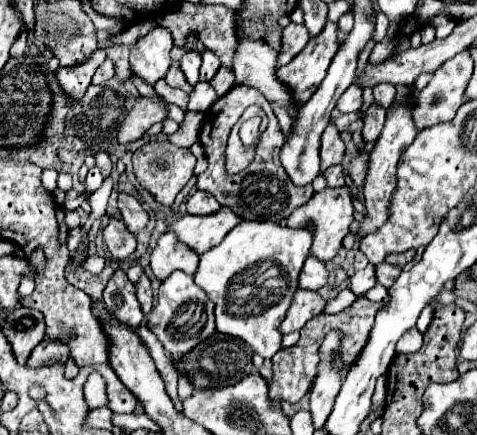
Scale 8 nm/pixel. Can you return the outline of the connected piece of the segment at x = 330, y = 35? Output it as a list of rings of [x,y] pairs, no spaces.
[[[327,22],[323,32],[317,38],[309,40],[303,52],[299,52],[287,66],[279,68],[277,76],[295,88],[295,100],[299,100],[299,108],[323,82],[337,48],[337,24]]]

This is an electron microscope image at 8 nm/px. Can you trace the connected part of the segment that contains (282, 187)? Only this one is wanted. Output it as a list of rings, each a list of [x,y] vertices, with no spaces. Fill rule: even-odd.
[[[243,84],[233,86],[225,94],[225,102],[215,102],[209,108],[207,116],[209,118],[203,120],[199,140],[205,148],[209,168],[197,178],[197,190],[213,194],[221,206],[231,208],[243,220],[257,220],[257,222],[267,222],[267,220],[269,222],[279,222],[283,218],[289,218],[289,214],[295,208],[303,206],[313,196],[313,188],[295,188],[291,184],[291,178],[287,178],[287,172],[283,170],[283,166],[279,162],[279,152],[281,152],[281,146],[283,146],[286,137],[279,128],[277,116],[273,114],[269,101],[261,92],[255,92],[255,88],[243,86]],[[251,104],[258,104],[265,110],[265,114],[269,118],[269,128],[261,136],[261,148],[257,148],[257,154],[255,154],[255,160],[251,162],[251,166],[247,170],[231,176],[225,170],[225,144],[227,144],[227,136],[229,136],[229,130],[231,130],[231,126],[225,122],[225,116],[239,118],[245,112],[245,108],[251,106]]]

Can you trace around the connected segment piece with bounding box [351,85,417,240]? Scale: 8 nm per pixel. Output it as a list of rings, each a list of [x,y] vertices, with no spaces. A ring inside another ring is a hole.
[[[399,85],[395,86],[395,88],[397,91],[397,102],[387,110],[385,128],[383,128],[383,132],[381,132],[375,148],[371,150],[371,158],[369,158],[369,170],[367,170],[367,182],[365,182],[365,218],[363,218],[363,222],[353,222],[351,224],[351,232],[355,234],[355,240],[363,238],[369,232],[375,232],[379,226],[385,224],[385,220],[387,220],[387,208],[389,208],[393,190],[397,186],[397,176],[395,176],[397,162],[399,162],[401,154],[405,152],[405,148],[417,136],[417,128],[415,128],[413,118],[411,118],[413,106],[411,106],[411,100],[409,100],[410,87]]]

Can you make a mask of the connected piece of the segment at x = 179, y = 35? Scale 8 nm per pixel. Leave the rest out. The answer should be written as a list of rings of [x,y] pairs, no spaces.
[[[183,4],[171,12],[165,12],[157,18],[157,22],[165,28],[169,28],[169,32],[173,34],[173,44],[177,48],[183,48],[185,46],[185,40],[189,34],[195,34],[197,38],[203,38],[203,44],[215,52],[223,66],[233,66],[233,52],[235,52],[235,34],[233,34],[233,28],[235,28],[235,12],[229,10],[227,6],[223,4]]]

